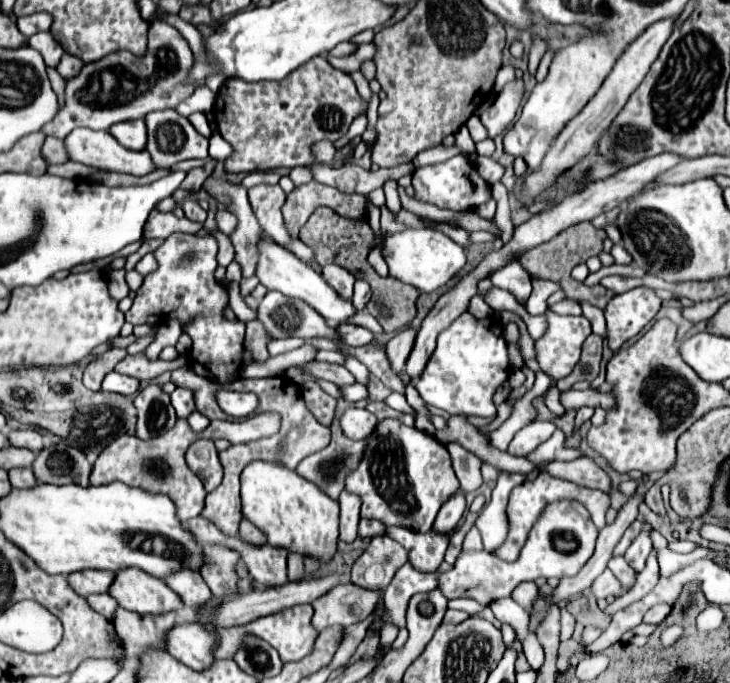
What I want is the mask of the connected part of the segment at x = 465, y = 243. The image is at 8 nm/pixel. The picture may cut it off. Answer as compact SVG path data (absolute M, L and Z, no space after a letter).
M421 217L421 221L423 223L427 223L427 227L429 229L439 229L441 233L445 233L447 237L451 237L455 243L459 243L461 247L469 247L469 245L473 245L473 241L471 241L471 231L467 231L467 229L463 229L461 225L449 225L449 223L437 223L437 221L431 221L431 219L427 219L427 217Z

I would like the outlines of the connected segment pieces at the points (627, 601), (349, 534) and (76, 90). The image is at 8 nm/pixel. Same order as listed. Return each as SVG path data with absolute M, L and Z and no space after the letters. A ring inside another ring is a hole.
M655 551L649 555L649 559L647 559L647 567L637 575L637 583L635 583L635 587L623 597L616 598L613 602L615 603L615 607L617 607L617 611L629 606L631 603L637 601L637 599L641 599L645 593L649 593L649 591L655 587L655 583L657 583L657 577L653 577L653 575L659 575L659 567L657 567Z
M343 489L339 495L339 505L341 505L341 525L339 525L341 535L339 535L339 539L351 543L357 537L361 499L359 499L359 495L351 495L351 491Z
M155 21L149 25L149 45L147 45L147 53L143 57L131 55L131 51L115 51L111 55L105 55L99 61L83 65L83 69L75 77L65 79L65 103L59 107L55 119L51 123L47 123L41 131L45 135L65 139L77 127L109 129L111 125L121 123L121 121L143 119L147 113L157 111L157 109L177 107L185 97L189 97L193 93L191 87L183 87L183 81L187 79L191 67L193 67L193 53L189 49L189 43L183 39L183 35L175 27ZM165 91L171 91L171 97L163 99L161 95Z

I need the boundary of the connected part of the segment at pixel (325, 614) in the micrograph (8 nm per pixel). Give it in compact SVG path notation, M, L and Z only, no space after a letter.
M339 583L327 595L315 599L313 603L313 627L323 631L333 625L341 625L347 629L353 623L359 623L371 615L375 603L379 599L379 591L367 591L353 583Z

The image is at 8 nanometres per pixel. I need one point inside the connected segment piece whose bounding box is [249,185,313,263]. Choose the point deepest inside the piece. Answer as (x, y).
(266, 200)

